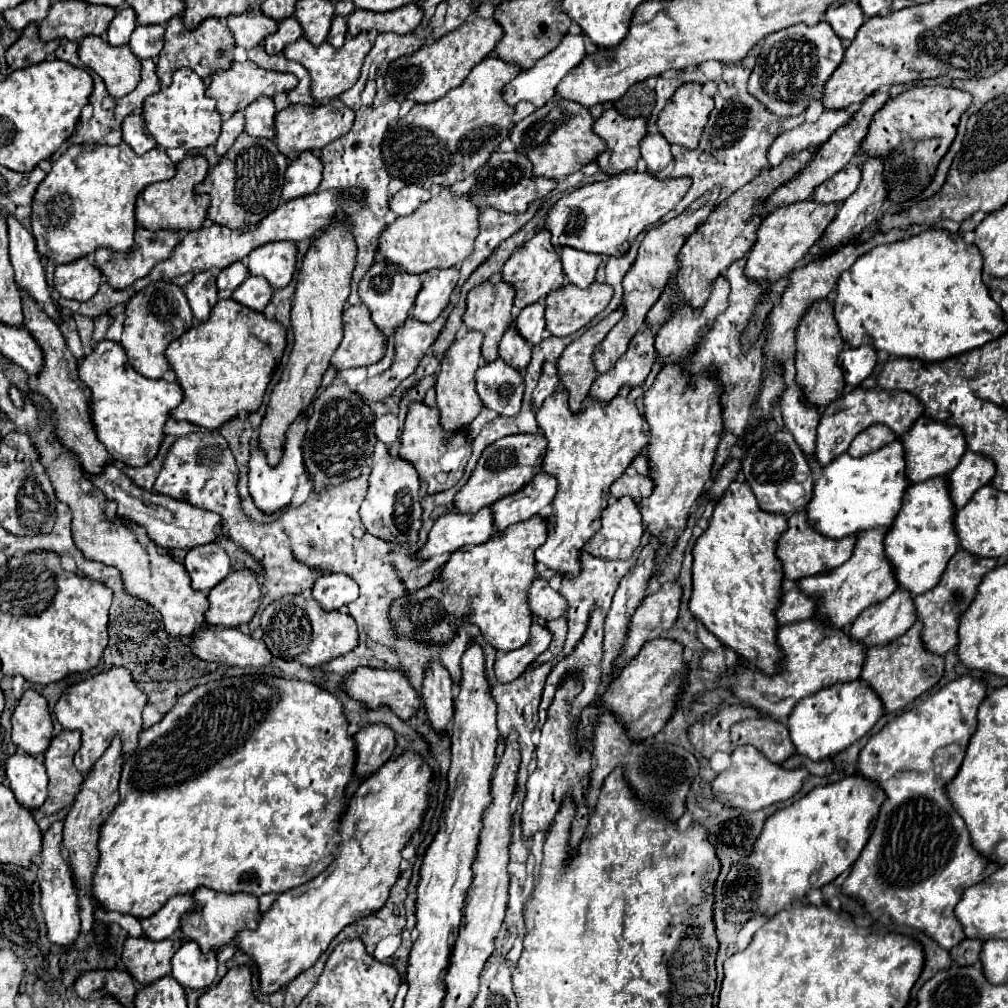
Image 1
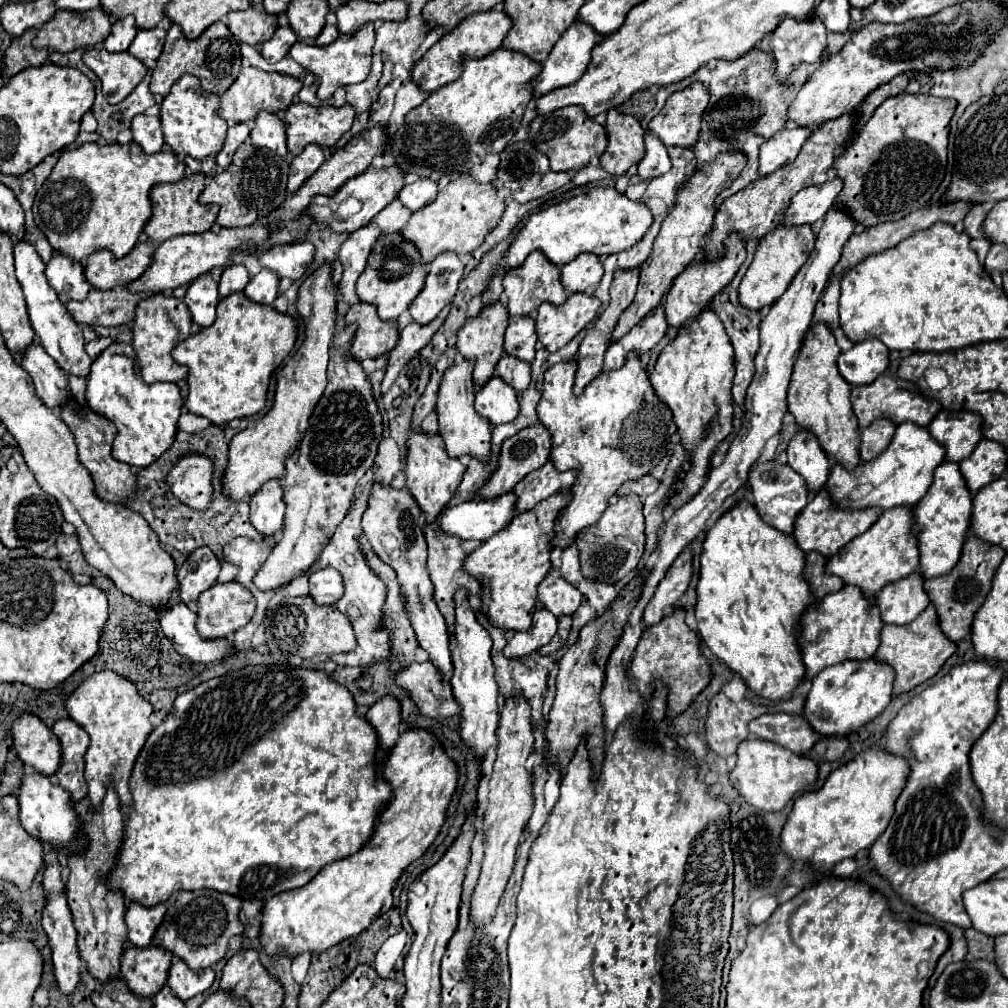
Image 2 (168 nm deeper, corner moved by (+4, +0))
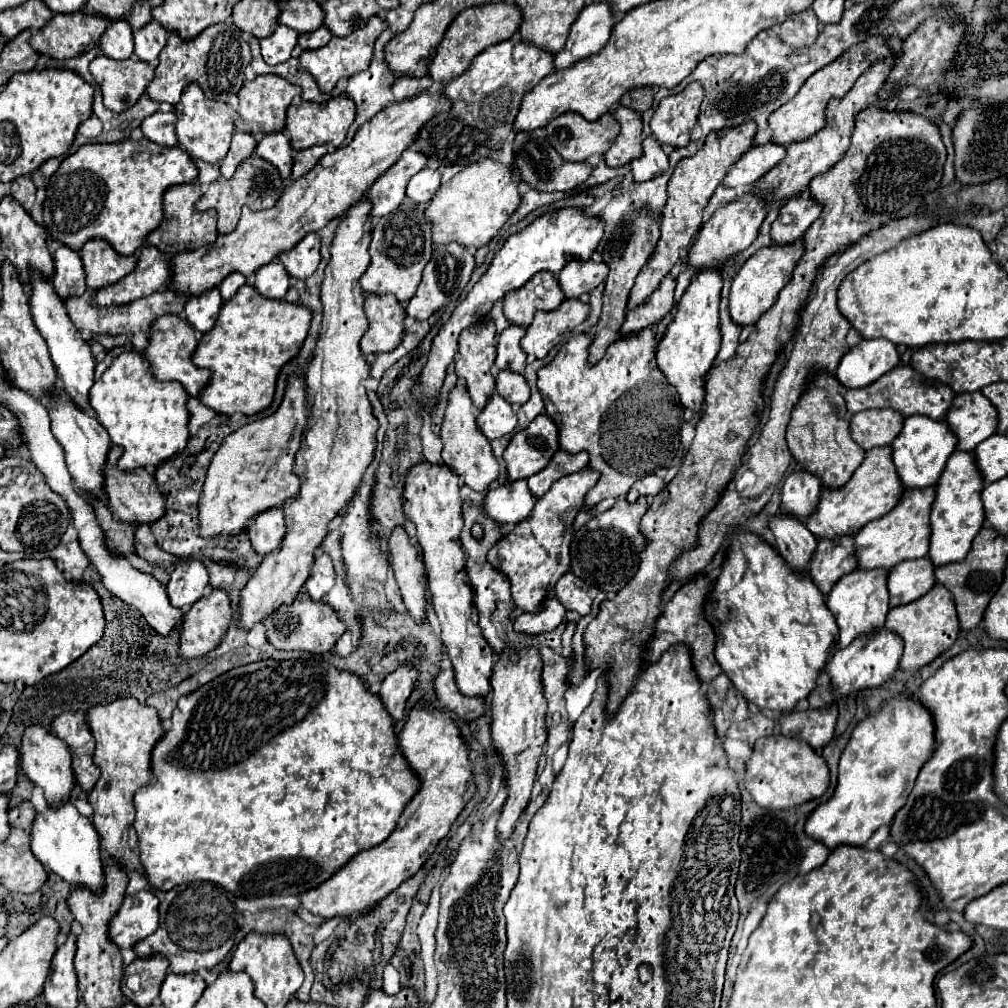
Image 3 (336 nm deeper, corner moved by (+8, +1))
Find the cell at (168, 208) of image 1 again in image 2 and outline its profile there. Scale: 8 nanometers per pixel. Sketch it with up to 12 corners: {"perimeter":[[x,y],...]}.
{"perimeter":[[204,174],[158,184],[144,232],[154,242],[212,228]]}

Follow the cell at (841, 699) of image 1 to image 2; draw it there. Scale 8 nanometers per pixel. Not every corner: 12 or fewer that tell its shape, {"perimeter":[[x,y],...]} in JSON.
{"perimeter":[[844,660],[812,678],[804,718],[846,736],[892,700],[892,668]]}

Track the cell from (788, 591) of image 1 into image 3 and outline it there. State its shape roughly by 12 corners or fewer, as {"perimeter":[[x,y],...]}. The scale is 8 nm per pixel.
{"perimeter":[[852,537],[820,539],[810,559],[814,585],[828,595],[854,571]]}

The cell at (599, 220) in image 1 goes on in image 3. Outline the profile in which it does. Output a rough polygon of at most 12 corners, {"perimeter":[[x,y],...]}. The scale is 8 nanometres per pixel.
{"perimeter":[[562,207],[510,235],[432,341],[414,397],[428,413],[462,329],[538,271],[588,261],[600,217]]}

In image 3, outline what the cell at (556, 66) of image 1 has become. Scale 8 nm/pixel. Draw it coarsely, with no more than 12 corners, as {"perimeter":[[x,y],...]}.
{"perimeter":[[588,3],[572,23],[554,71],[596,55],[614,15]]}

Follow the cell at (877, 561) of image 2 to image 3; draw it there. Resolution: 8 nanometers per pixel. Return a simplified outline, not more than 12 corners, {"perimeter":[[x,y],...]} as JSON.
{"perimeter":[[934,487],[854,535],[862,571],[928,555]]}

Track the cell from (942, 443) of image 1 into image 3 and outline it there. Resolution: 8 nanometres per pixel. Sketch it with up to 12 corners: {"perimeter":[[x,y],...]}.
{"perimeter":[[980,393],[956,395],[946,423],[956,449],[974,451],[996,431]]}

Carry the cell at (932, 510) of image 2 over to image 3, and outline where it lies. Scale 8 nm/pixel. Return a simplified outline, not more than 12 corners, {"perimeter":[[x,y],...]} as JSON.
{"perimeter":[[954,451],[936,483],[928,559],[958,563],[984,523],[984,481]]}

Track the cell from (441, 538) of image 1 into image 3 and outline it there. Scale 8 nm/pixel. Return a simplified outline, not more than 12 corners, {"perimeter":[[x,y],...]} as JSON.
{"perimeter":[[524,479],[490,489],[480,505],[498,525],[526,519],[536,499]]}

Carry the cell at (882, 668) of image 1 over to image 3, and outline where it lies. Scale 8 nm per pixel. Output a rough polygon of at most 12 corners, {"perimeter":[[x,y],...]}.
{"perimeter":[[934,585],[890,609],[902,671],[932,663],[960,631],[954,601]]}

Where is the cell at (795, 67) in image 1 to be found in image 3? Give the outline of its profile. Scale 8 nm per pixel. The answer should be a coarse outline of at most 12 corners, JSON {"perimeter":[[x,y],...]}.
{"perimeter":[[812,9],[780,25],[780,39],[792,49],[810,47],[818,37]]}

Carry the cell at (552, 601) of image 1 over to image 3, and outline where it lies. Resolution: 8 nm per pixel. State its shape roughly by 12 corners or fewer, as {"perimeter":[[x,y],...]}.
{"perimeter":[[562,575],[556,599],[568,611],[590,613],[592,597],[582,579]]}

